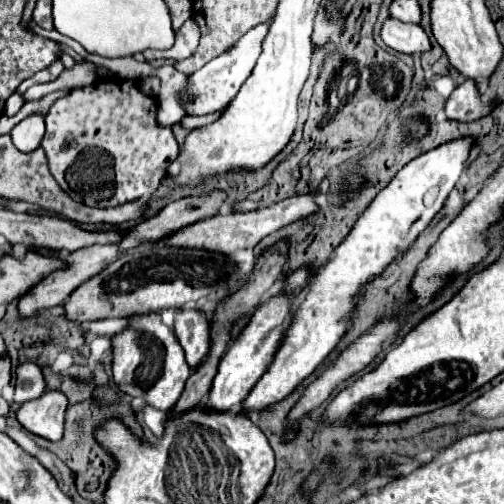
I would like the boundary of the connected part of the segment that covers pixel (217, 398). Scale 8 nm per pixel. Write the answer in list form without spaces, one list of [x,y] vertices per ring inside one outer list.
[[[295,270],[289,278],[287,278],[287,284],[285,284],[285,290],[275,296],[275,298],[269,298],[267,302],[263,302],[257,312],[251,316],[249,324],[243,328],[243,332],[239,334],[239,338],[227,348],[227,354],[223,356],[223,360],[219,362],[219,372],[213,380],[213,386],[211,386],[211,392],[209,392],[209,398],[207,402],[203,402],[203,410],[215,410],[215,412],[227,412],[231,410],[233,406],[241,404],[247,394],[251,392],[251,388],[257,384],[257,380],[263,376],[263,372],[267,370],[269,362],[273,360],[273,354],[275,350],[279,348],[281,340],[283,340],[283,324],[291,312],[291,296],[297,294],[297,290],[301,286],[307,284],[307,280],[311,278],[309,270]]]

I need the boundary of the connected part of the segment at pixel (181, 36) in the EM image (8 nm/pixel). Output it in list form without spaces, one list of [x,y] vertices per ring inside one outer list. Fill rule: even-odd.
[[[193,17],[189,18],[175,33],[175,43],[166,51],[145,50],[143,56],[147,60],[173,59],[181,61],[188,58],[197,49],[201,33]]]

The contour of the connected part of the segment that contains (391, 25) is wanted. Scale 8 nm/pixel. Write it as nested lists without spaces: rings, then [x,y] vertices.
[[[389,18],[381,28],[383,42],[403,54],[419,54],[431,50],[429,36],[419,24],[403,24],[395,18]]]

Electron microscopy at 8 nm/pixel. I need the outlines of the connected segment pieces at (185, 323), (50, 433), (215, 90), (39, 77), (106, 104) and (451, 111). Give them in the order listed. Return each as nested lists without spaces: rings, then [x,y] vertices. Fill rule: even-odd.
[[[193,308],[175,310],[175,336],[181,348],[185,350],[185,360],[189,368],[195,370],[211,350],[211,338],[205,314]]]
[[[45,392],[37,400],[25,402],[17,410],[19,424],[45,440],[59,442],[63,438],[67,398],[61,392]]]
[[[273,16],[267,22],[257,24],[255,28],[251,28],[227,52],[213,58],[201,70],[197,70],[189,76],[189,88],[181,96],[181,102],[183,102],[183,108],[187,110],[187,116],[205,116],[205,114],[219,112],[235,98],[235,94],[239,92],[241,84],[249,78],[249,74],[251,74],[251,70],[253,70],[253,66],[255,66],[255,62],[261,54],[261,42],[267,36],[267,30],[269,30],[271,22],[273,22]]]
[[[57,60],[57,62],[51,64],[49,68],[45,68],[45,70],[33,74],[31,78],[27,78],[27,80],[17,88],[17,92],[27,92],[27,88],[31,88],[31,86],[35,86],[35,84],[53,82],[53,80],[57,80],[57,76],[59,76],[61,72],[63,72],[63,64],[61,64],[61,60]]]
[[[119,76],[71,90],[65,98],[59,98],[51,106],[45,124],[47,132],[41,146],[47,154],[51,174],[73,200],[95,208],[113,208],[125,202],[149,198],[159,188],[169,162],[173,162],[179,152],[179,144],[171,128],[161,128],[157,124],[155,100],[143,94],[135,80]]]
[[[467,80],[461,86],[457,86],[453,90],[453,94],[449,96],[447,104],[445,104],[445,114],[449,120],[457,120],[457,122],[473,122],[479,120],[483,116],[487,116],[491,112],[493,104],[485,104],[481,102],[481,94],[475,86],[475,82]]]

